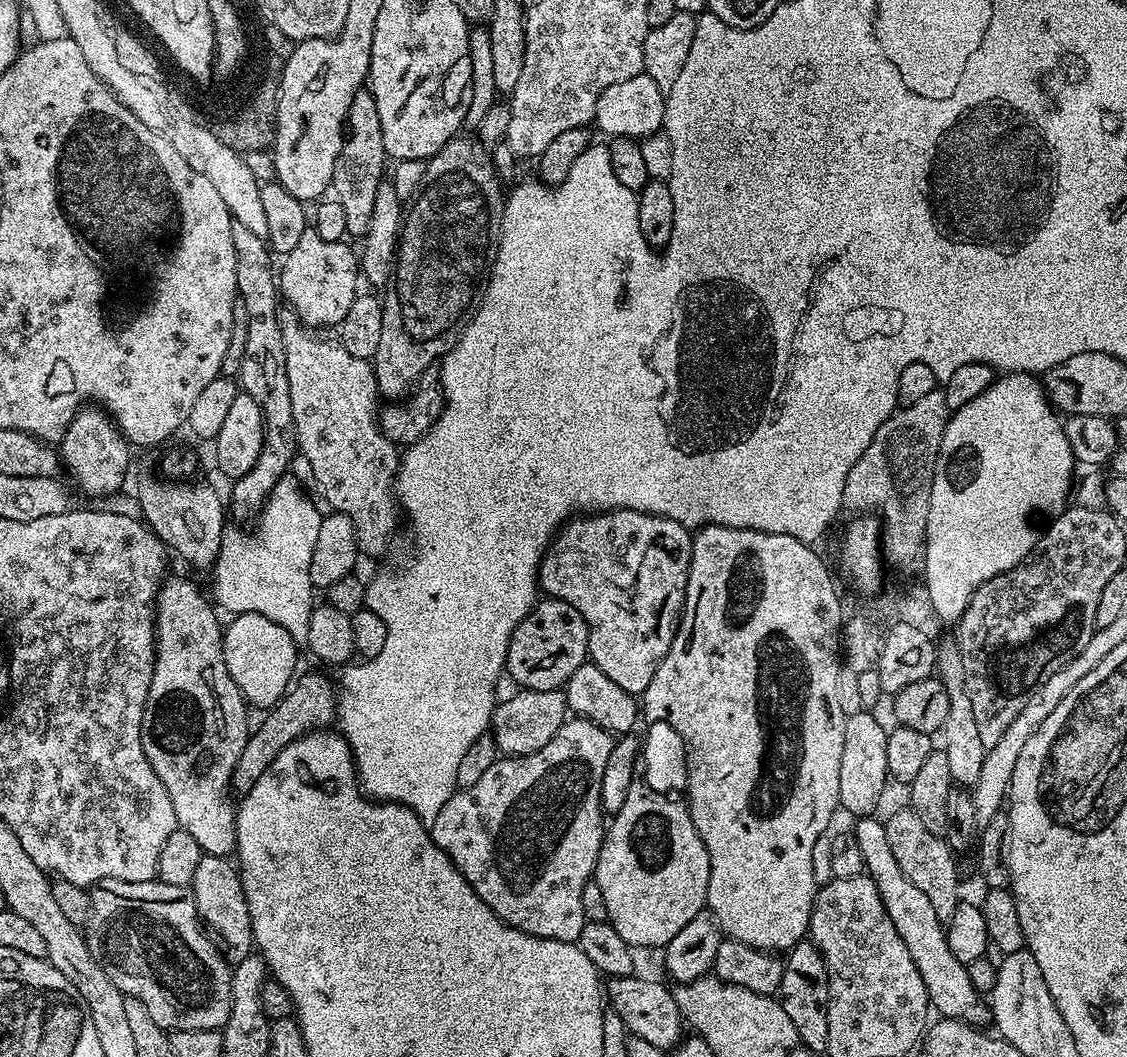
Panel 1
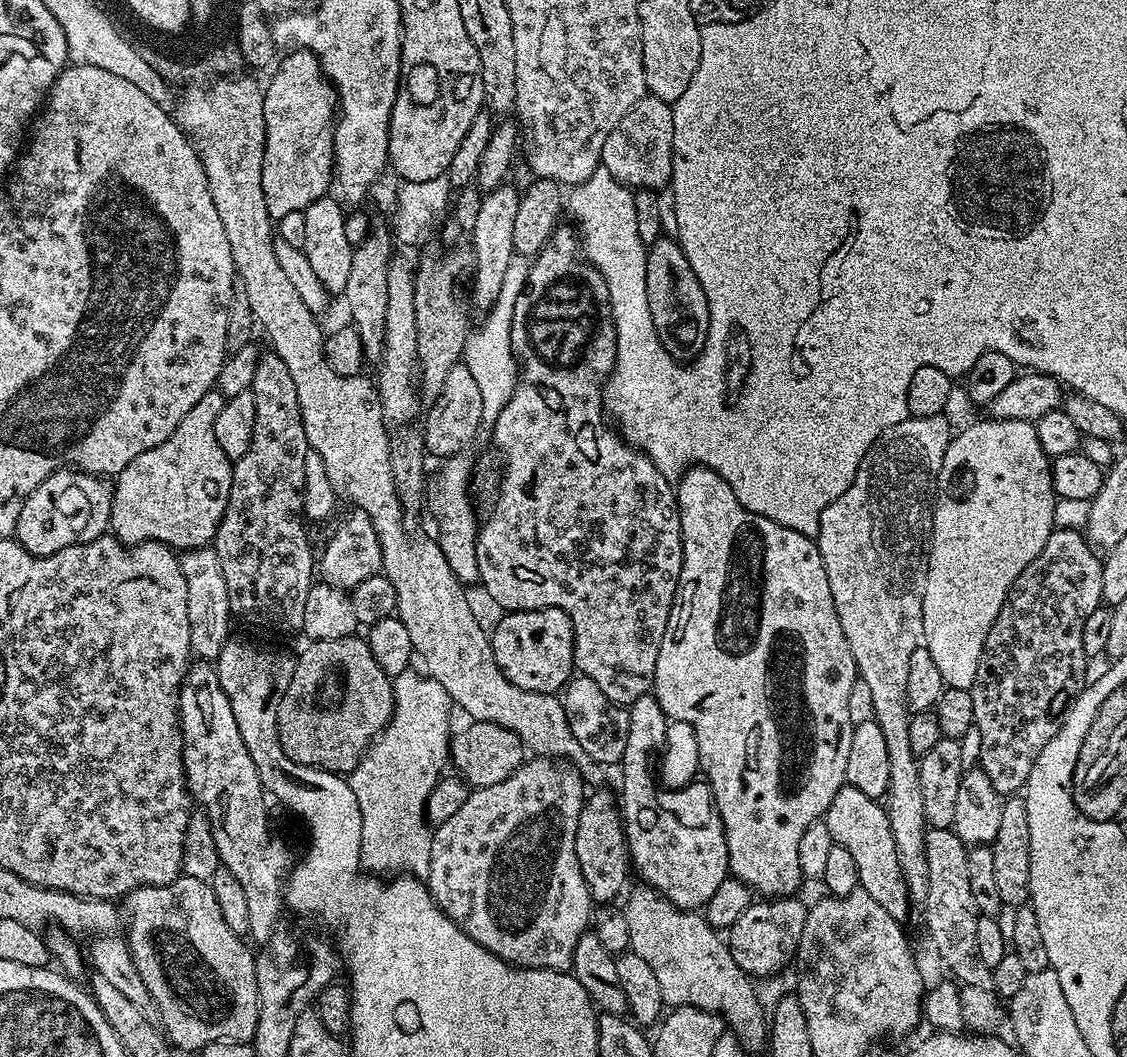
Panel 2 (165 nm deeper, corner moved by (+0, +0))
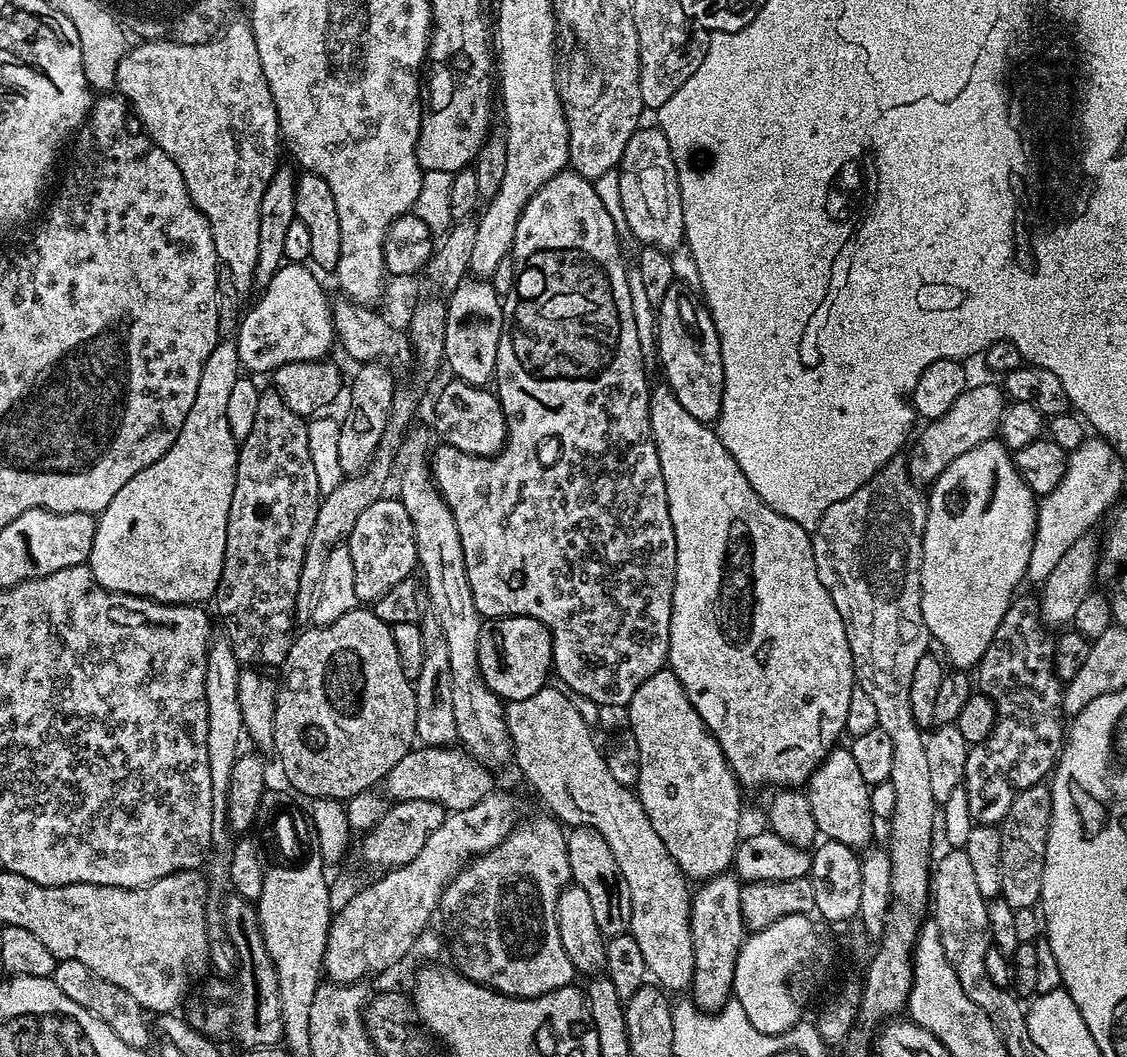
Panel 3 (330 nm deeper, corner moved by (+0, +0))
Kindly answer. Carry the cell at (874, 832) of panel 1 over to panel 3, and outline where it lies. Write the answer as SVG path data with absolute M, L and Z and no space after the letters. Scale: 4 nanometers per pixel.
M847 747L833 748L832 753L818 765L816 772L807 782L806 795L810 810L814 814L817 833L821 837L849 844L857 850L873 843L874 817L871 810L870 786L862 778L858 765L854 763L854 754Z

